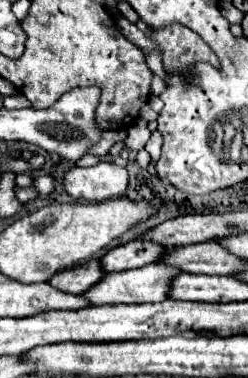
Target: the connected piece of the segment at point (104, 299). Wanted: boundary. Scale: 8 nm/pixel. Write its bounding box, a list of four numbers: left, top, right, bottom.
[83,265,183,305]

